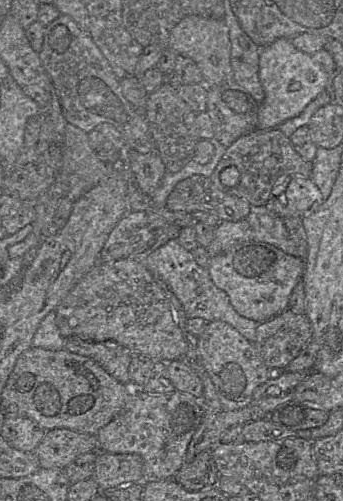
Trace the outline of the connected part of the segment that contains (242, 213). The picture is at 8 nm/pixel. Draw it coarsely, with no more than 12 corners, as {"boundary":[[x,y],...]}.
{"boundary":[[193,175],[168,196],[172,212],[201,211],[222,221],[246,219],[251,205]]}

